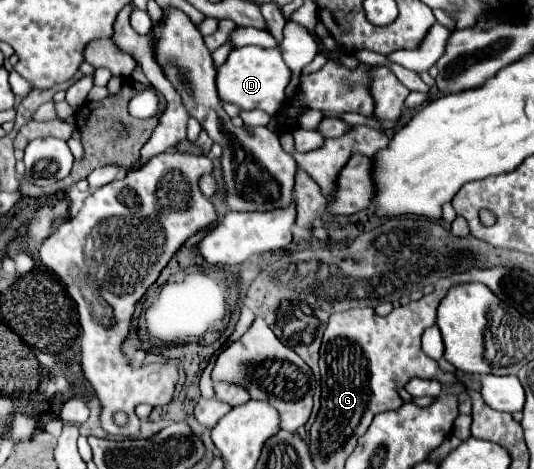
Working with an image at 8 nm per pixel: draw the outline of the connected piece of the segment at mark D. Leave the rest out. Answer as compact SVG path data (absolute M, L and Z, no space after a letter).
M239 47L233 49L223 65L217 67L217 93L221 101L233 103L245 111L261 109L269 115L277 115L277 111L285 105L285 87L291 79L291 69L285 65L281 51L261 49L261 47Z

